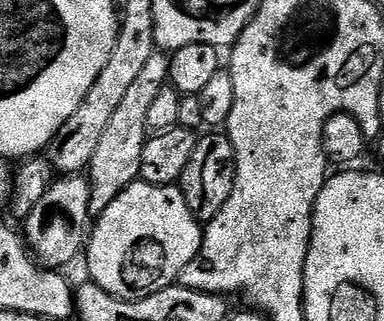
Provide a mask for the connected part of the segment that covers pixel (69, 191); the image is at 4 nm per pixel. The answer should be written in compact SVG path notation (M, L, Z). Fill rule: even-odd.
M60 175L42 195L34 211L23 218L22 232L33 257L45 269L63 270L76 256L83 254L90 236L90 226L94 215L90 211L90 191L92 183L84 175ZM24 225L24 226L23 226Z

